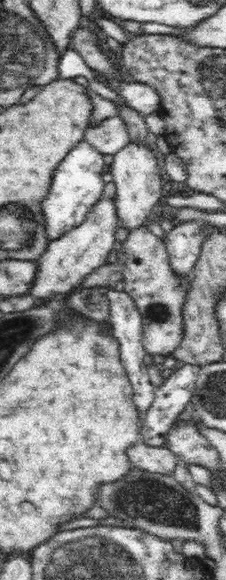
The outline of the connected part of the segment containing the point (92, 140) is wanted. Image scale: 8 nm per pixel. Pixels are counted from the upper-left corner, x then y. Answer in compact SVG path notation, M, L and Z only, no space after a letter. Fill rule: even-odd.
M114 116L100 122L94 127L89 127L84 132L84 138L88 144L101 154L112 154L119 152L130 143L130 134L125 121Z

